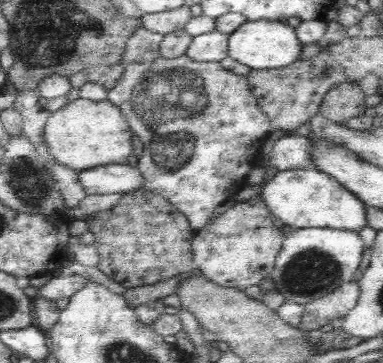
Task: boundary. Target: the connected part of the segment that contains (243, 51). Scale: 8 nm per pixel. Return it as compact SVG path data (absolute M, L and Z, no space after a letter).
M247 21L229 36L229 56L254 71L281 68L300 60L303 45L296 31L287 24L272 21Z

